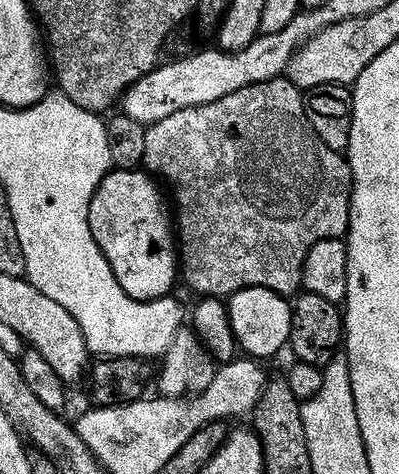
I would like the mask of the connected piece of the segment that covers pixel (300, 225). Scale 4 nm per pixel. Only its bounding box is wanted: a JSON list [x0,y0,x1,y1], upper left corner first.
[143,77,352,297]

